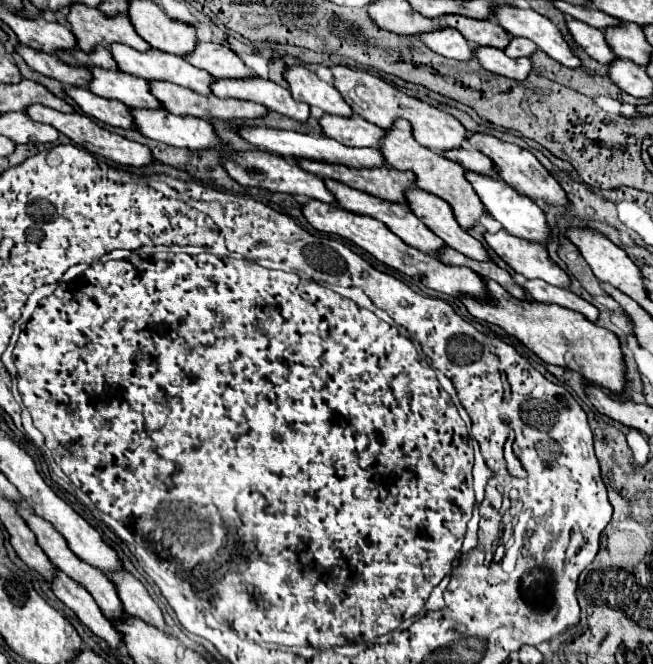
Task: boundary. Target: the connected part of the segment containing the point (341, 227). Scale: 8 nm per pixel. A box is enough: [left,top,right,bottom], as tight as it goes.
[302,200,486,298]

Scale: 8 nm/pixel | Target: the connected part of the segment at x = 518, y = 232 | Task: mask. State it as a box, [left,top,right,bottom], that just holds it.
[464,170,550,244]

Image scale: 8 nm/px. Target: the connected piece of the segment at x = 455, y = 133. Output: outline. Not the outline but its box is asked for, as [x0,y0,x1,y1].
[330,66,468,154]

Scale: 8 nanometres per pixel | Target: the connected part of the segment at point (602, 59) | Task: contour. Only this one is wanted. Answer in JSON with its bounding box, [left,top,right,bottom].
[568,20,618,66]

